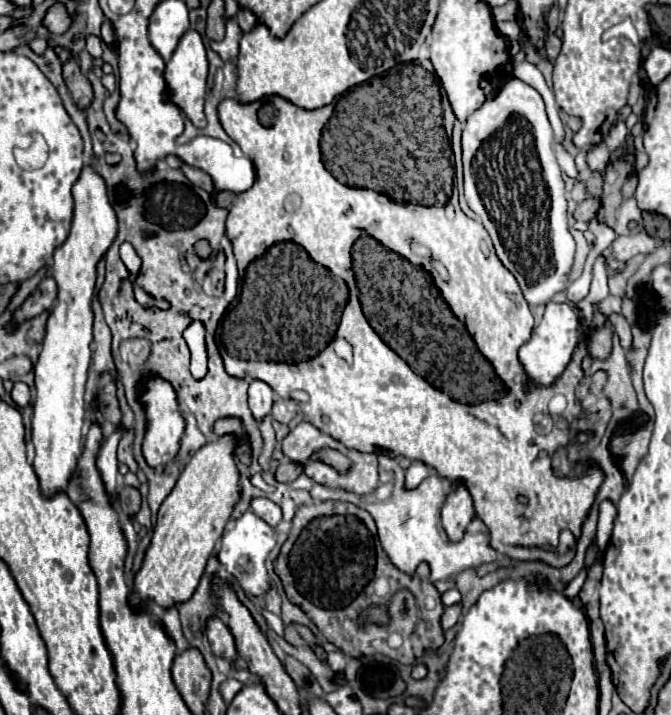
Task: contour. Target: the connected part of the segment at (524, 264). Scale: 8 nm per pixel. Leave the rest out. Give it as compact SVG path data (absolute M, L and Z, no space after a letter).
M510 77L494 97L488 95L486 103L466 121L462 133L462 161L464 197L468 207L482 219L492 237L498 259L516 277L526 303L536 307L550 301L556 293L566 291L576 245L568 225L568 201L562 169L552 151L552 127L540 93L524 81Z

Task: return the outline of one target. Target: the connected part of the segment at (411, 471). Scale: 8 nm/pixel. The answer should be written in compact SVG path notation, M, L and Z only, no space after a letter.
M412 461L412 465L406 471L406 487L412 489L416 485L420 485L420 481L430 473L430 467L420 463L420 461Z

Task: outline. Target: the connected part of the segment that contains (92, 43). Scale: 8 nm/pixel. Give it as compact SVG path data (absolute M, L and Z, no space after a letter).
M88 35L86 37L86 51L92 55L92 57L102 56L102 41L96 35Z

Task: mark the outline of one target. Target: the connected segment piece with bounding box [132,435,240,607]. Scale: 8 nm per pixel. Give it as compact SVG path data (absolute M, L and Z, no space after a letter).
M224 435L210 441L192 455L190 463L180 473L172 493L160 505L152 543L146 551L142 569L134 579L134 607L146 607L142 599L152 599L160 607L172 607L188 601L196 591L206 561L214 551L216 541L222 537L234 505L240 501L240 473L234 455L236 445L236 435Z

